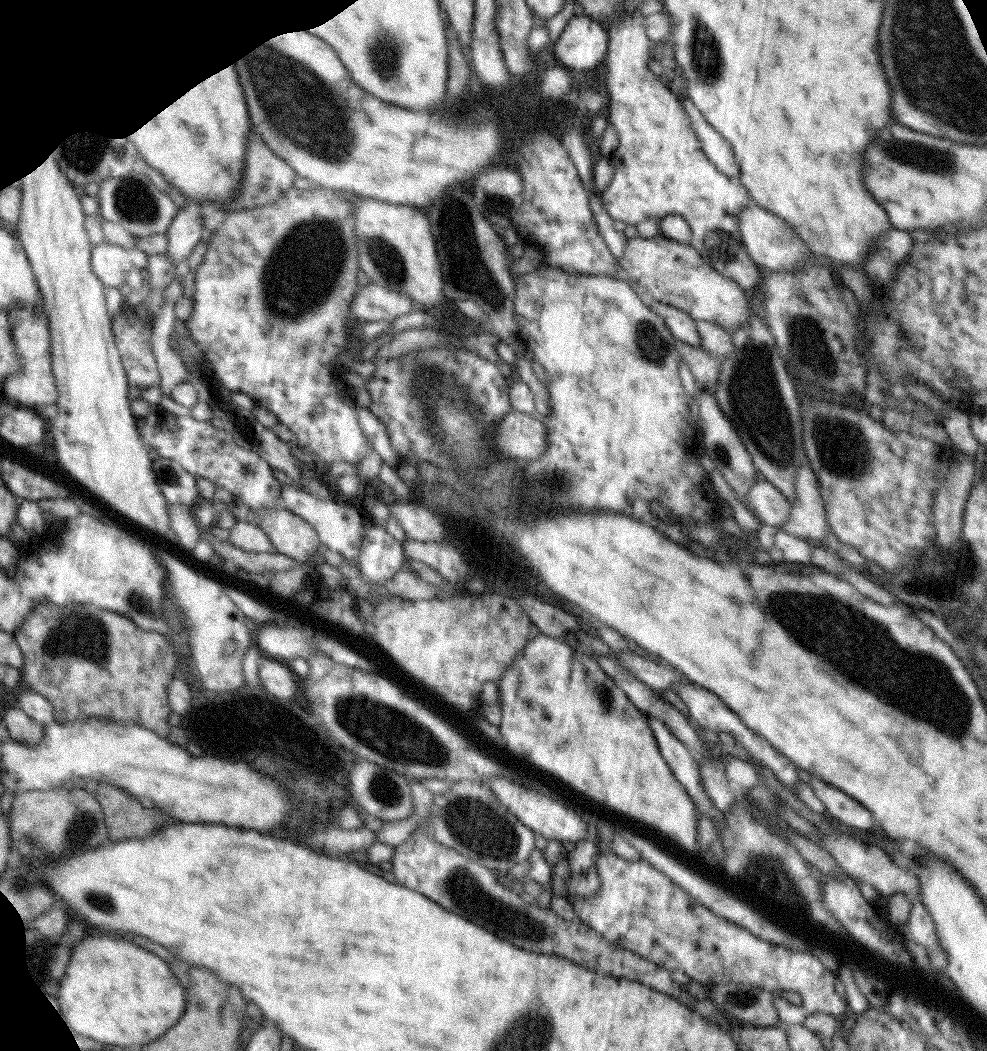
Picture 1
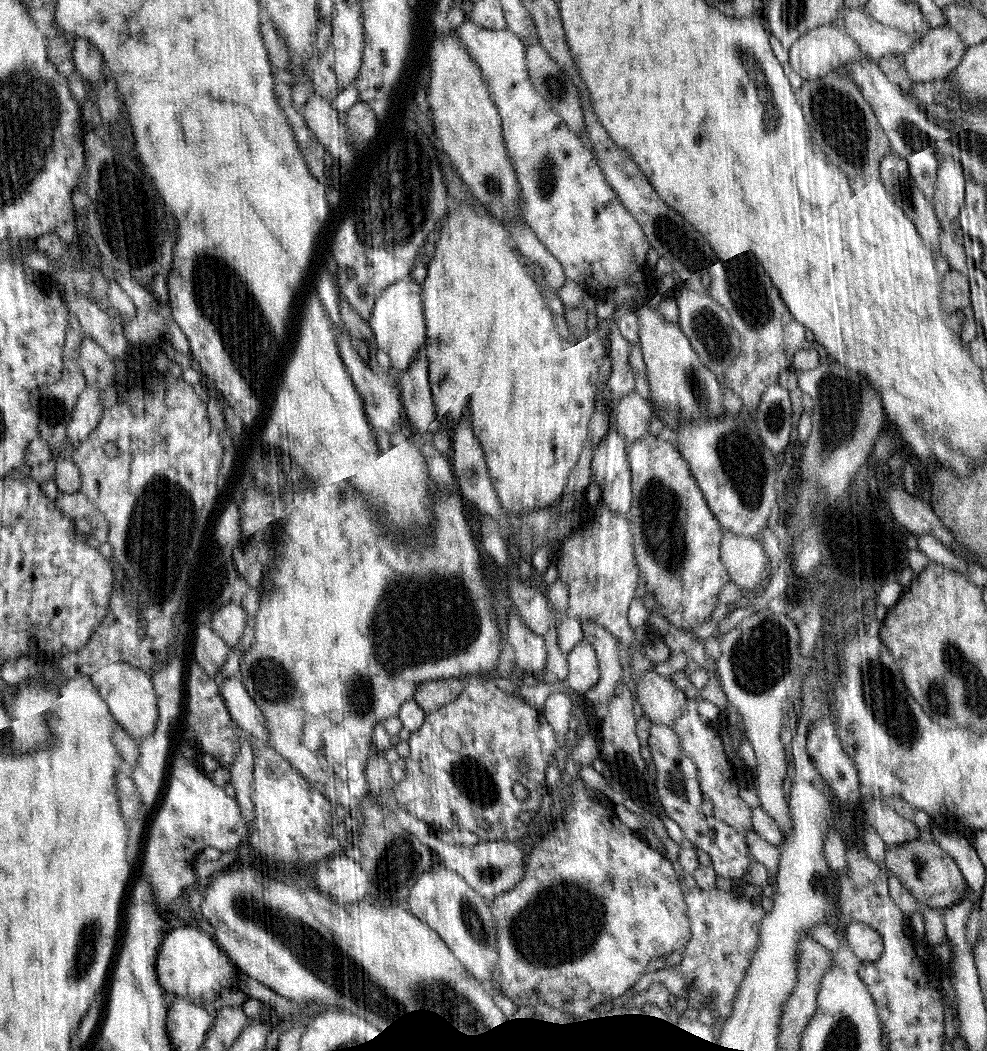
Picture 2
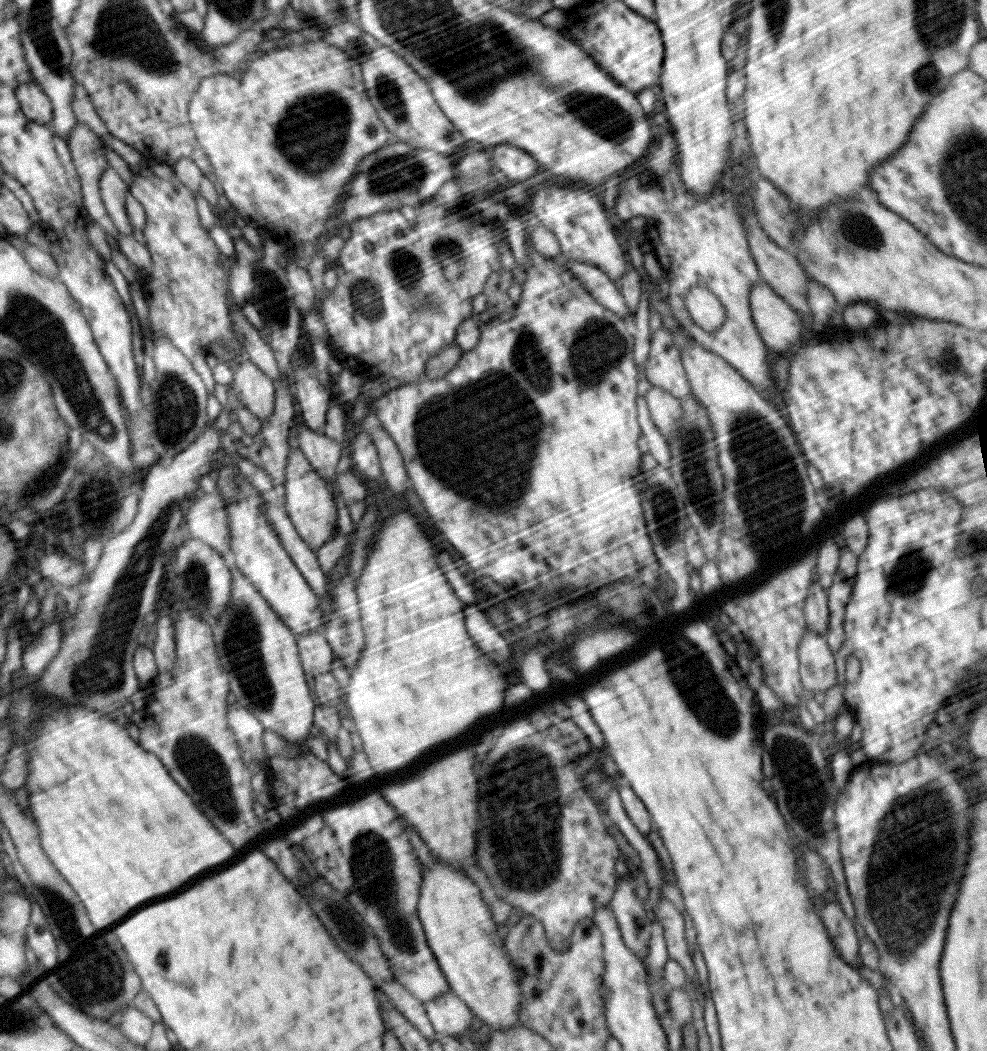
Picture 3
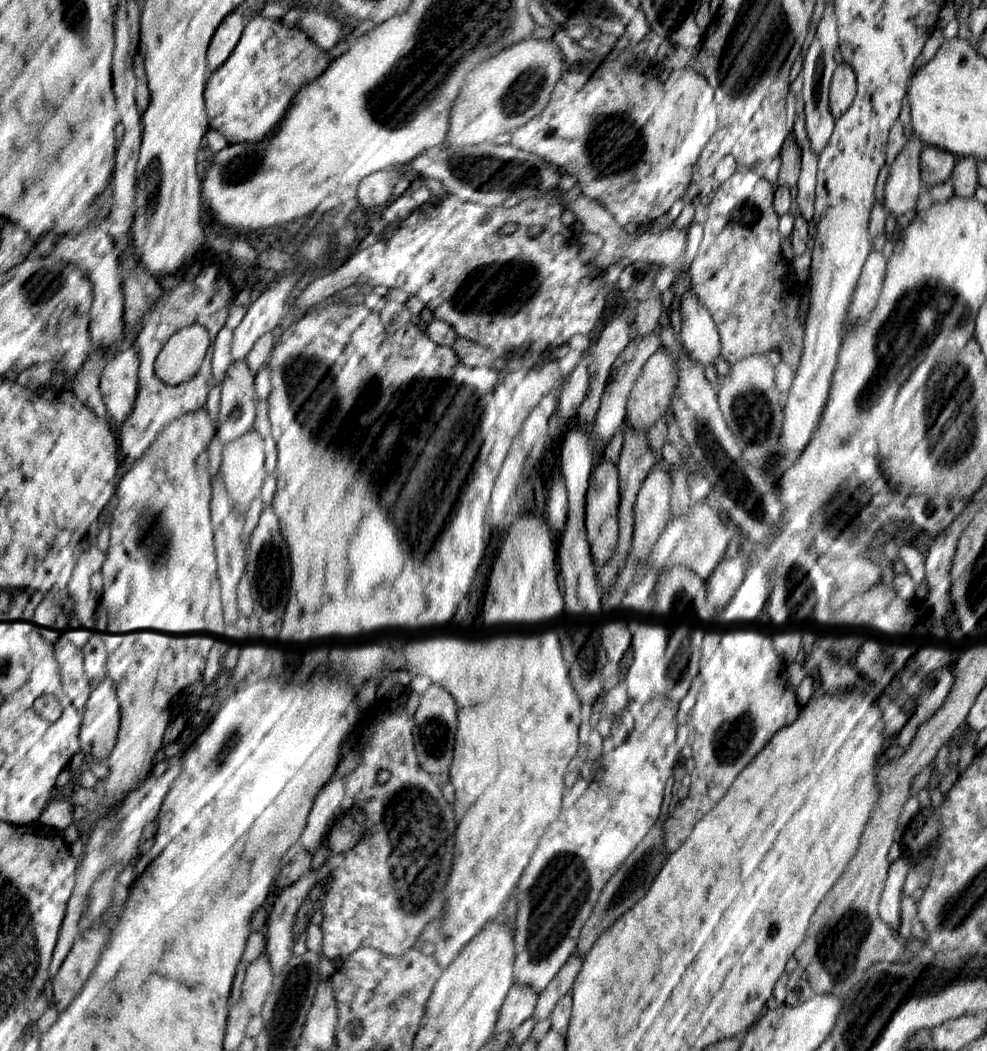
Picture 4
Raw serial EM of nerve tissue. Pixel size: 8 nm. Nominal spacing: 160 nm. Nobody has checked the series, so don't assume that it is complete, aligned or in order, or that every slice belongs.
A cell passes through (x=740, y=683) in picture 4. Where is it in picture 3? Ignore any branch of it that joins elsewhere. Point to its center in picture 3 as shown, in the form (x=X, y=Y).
(x=186, y=726)

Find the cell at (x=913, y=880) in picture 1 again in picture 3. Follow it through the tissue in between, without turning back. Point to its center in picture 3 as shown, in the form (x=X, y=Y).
(x=672, y=920)

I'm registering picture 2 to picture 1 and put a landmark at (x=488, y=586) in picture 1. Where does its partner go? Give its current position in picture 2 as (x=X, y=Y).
(x=517, y=582)

